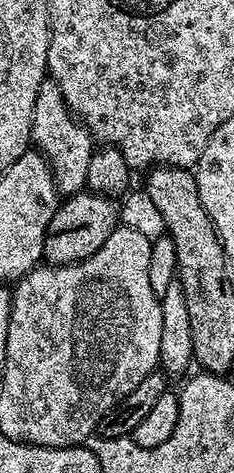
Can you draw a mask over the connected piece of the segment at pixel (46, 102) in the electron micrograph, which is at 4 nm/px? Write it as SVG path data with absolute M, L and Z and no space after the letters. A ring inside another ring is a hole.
M50 77L44 79L41 89L37 89L37 101L33 101L31 142L34 150L38 151L49 165L55 190L60 196L77 195L86 188L89 157L93 150L91 131L68 109L61 89Z

